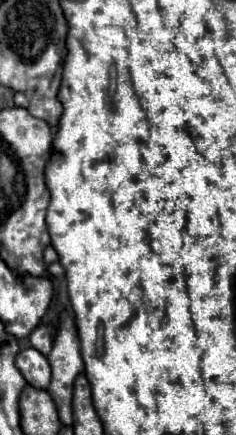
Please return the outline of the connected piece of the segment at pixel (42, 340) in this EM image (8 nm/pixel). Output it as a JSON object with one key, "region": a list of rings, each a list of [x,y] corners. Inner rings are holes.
{"region":[[[40,325],[38,329],[34,329],[34,331],[30,333],[30,343],[32,343],[32,347],[34,347],[36,351],[40,351],[40,353],[44,353],[44,355],[48,355],[48,353],[50,353],[50,349],[52,349],[50,329],[48,329],[48,327],[44,327],[44,325]]]}

